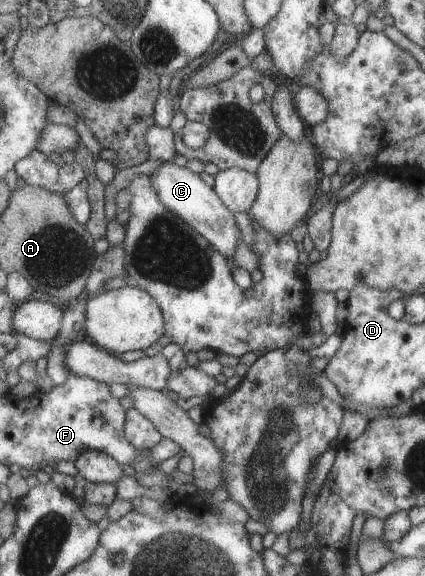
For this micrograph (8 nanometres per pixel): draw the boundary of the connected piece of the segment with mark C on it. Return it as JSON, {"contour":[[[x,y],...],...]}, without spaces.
{"contour":[[[174,161],[162,163],[148,175],[148,179],[167,210],[174,212],[187,226],[197,231],[221,256],[231,260],[237,239],[241,236],[233,213],[221,202],[213,187],[205,184],[199,174],[175,165]]]}

